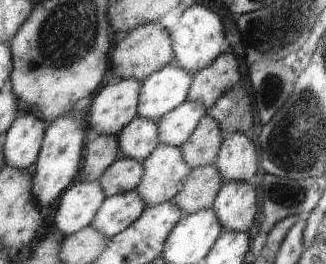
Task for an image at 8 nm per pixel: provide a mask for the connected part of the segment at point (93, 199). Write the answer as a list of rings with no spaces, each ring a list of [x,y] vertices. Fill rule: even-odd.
[[[100,181],[76,182],[65,192],[63,201],[59,203],[57,213],[57,225],[61,229],[59,232],[68,237],[93,226],[107,198]]]

